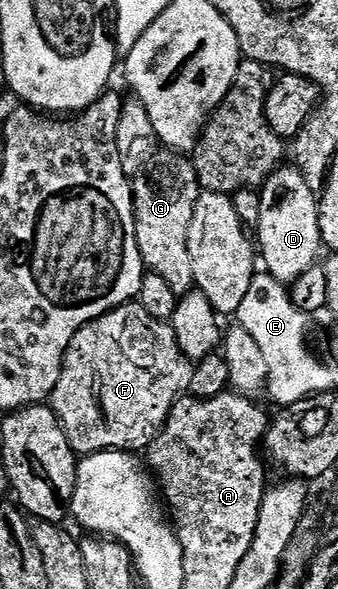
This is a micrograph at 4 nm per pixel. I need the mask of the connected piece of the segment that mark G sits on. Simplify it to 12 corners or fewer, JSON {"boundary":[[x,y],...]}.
{"boundary":[[182,152],[133,180],[137,250],[176,296],[195,288],[189,226],[201,195]]}

